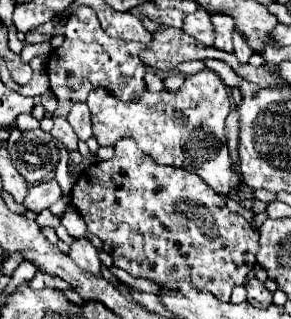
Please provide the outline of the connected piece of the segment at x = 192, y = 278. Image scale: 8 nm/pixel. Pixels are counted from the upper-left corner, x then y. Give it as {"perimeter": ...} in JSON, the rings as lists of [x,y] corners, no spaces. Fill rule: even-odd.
{"perimeter":[[[120,138],[114,146],[114,158],[94,162],[80,174],[72,188],[72,204],[84,218],[88,232],[102,240],[102,250],[114,258],[118,268],[132,276],[154,278],[168,286],[180,280],[194,282],[198,288],[214,290],[212,294],[218,300],[230,302],[232,288],[244,284],[256,264],[258,234],[250,224],[240,214],[230,212],[226,200],[210,190],[196,174],[156,164],[132,138]]]}

